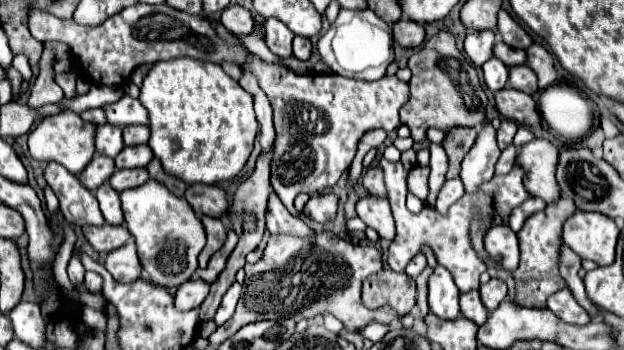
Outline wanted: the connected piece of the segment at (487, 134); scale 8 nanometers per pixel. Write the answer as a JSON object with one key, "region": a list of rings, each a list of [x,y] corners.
{"region":[[[486,122],[472,150],[462,160],[460,180],[464,184],[466,194],[478,194],[480,184],[488,182],[494,176],[494,164],[498,156],[500,148],[496,144],[496,130]]]}

